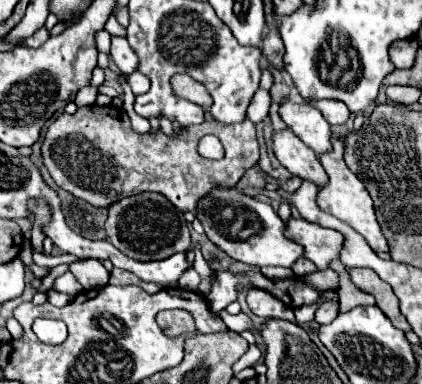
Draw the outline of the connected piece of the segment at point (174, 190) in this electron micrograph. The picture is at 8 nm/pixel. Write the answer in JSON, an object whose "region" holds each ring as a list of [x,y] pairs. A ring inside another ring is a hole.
{"region":[[[83,106],[77,110],[75,116],[61,114],[49,126],[41,152],[43,152],[43,162],[51,172],[53,180],[57,182],[57,186],[97,208],[109,208],[111,202],[123,196],[135,196],[139,192],[157,192],[163,194],[171,204],[175,204],[179,212],[193,212],[197,208],[197,202],[207,192],[211,192],[215,184],[223,188],[233,188],[241,180],[245,170],[249,170],[259,162],[255,126],[249,120],[231,126],[219,124],[215,120],[207,120],[201,126],[185,126],[181,132],[175,132],[175,136],[167,136],[161,128],[153,134],[137,134],[131,128],[131,120],[127,112],[115,106]],[[205,134],[215,134],[223,142],[225,148],[223,160],[207,160],[197,152],[197,142]]]}

